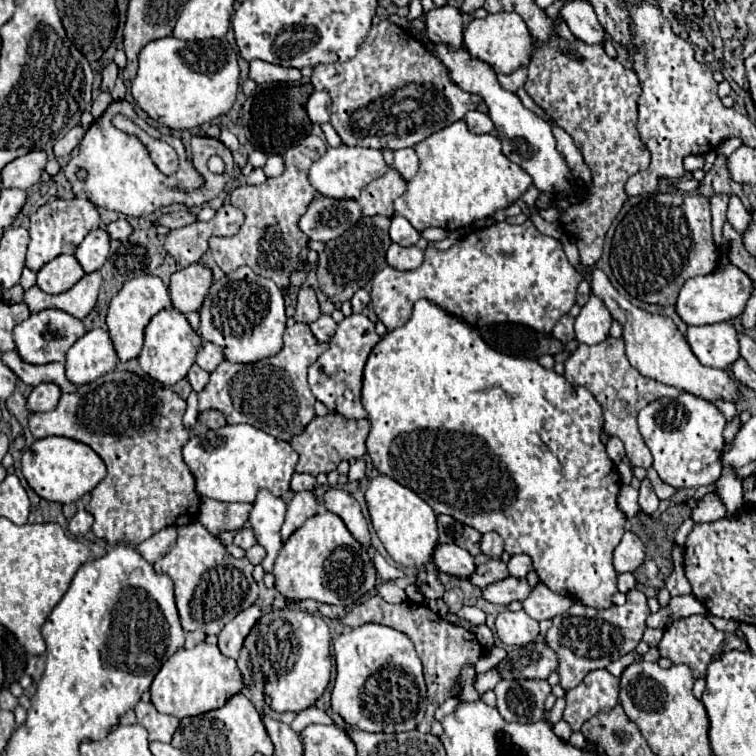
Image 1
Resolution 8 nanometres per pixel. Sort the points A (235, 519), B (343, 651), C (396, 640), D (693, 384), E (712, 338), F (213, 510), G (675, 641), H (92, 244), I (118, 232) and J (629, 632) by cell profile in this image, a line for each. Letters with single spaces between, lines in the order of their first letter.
A F
B C
D
E
G
H
I
J

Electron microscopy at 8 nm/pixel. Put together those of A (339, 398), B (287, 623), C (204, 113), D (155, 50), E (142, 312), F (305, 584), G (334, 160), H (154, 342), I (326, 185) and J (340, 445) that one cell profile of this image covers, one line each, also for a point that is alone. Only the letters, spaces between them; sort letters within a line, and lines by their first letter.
A
B
C D
E
F
G I
H
J

